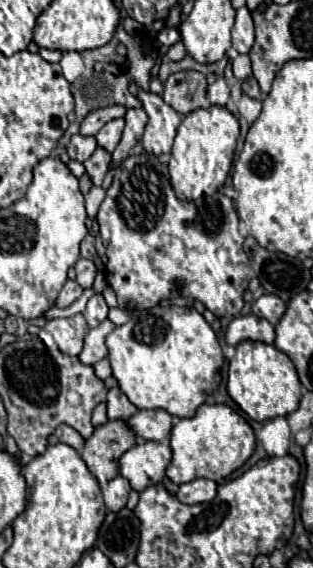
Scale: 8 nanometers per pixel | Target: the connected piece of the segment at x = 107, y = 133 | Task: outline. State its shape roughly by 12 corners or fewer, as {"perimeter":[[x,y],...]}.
{"perimeter":[[124,120],[108,122],[96,140],[102,148],[112,152],[120,142]]}

